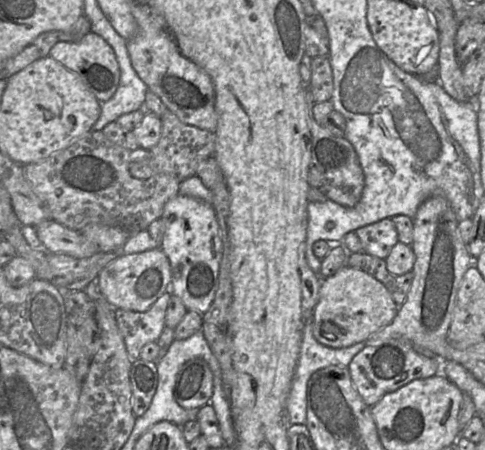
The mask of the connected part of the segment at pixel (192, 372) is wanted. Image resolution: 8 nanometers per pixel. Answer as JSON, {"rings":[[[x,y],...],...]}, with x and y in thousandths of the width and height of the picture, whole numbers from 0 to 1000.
{"rings":[[[400,796],[367,824],[359,884],[381,909],[410,909],[433,893],[439,860],[439,827],[431,809],[414,796]]]}

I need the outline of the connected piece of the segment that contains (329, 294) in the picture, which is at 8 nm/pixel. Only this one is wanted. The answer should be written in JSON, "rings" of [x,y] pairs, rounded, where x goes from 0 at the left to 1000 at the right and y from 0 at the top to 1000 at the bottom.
{"rings":[[[709,591],[664,622],[643,698],[645,747],[660,764],[691,776],[755,760],[765,742],[810,713],[823,682],[784,624],[746,600]]]}

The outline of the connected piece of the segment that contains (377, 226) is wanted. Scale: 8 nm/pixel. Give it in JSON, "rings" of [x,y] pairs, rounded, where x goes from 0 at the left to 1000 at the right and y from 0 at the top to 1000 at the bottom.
{"rings":[[[792,484],[730,513],[740,527],[748,562],[794,576],[823,538],[808,484]]]}

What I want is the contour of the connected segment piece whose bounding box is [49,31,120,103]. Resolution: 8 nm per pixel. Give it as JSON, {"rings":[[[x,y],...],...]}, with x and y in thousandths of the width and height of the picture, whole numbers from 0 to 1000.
{"rings":[[[186,69],[159,91],[120,93],[105,107],[101,124],[157,162],[204,227],[235,211],[245,187],[245,144],[231,104],[208,80]]]}

